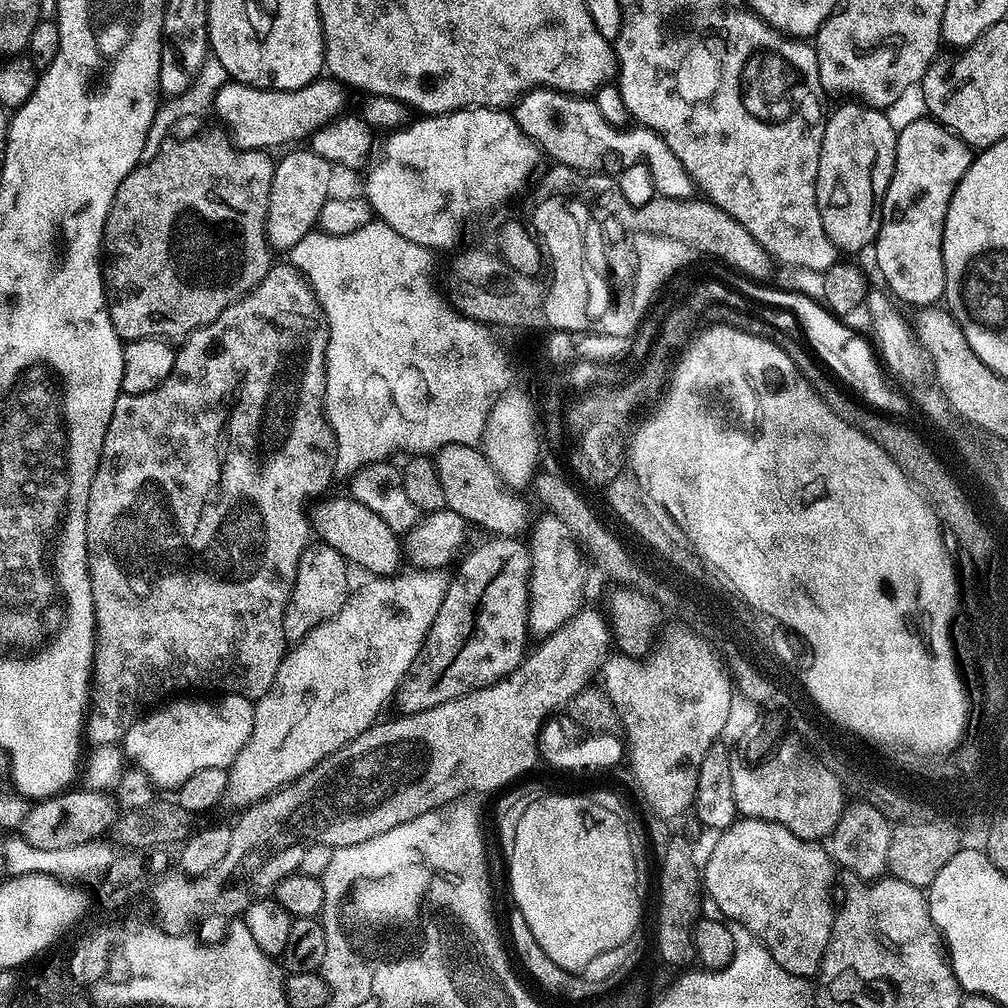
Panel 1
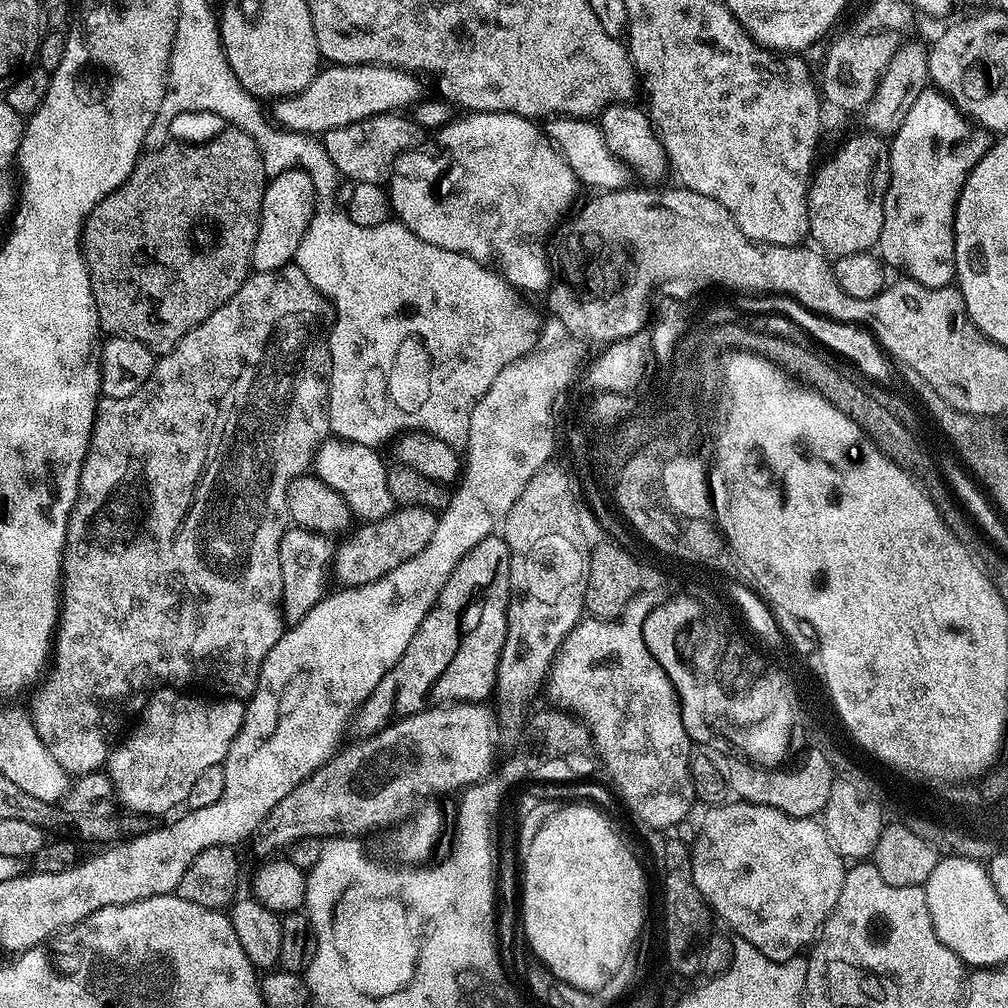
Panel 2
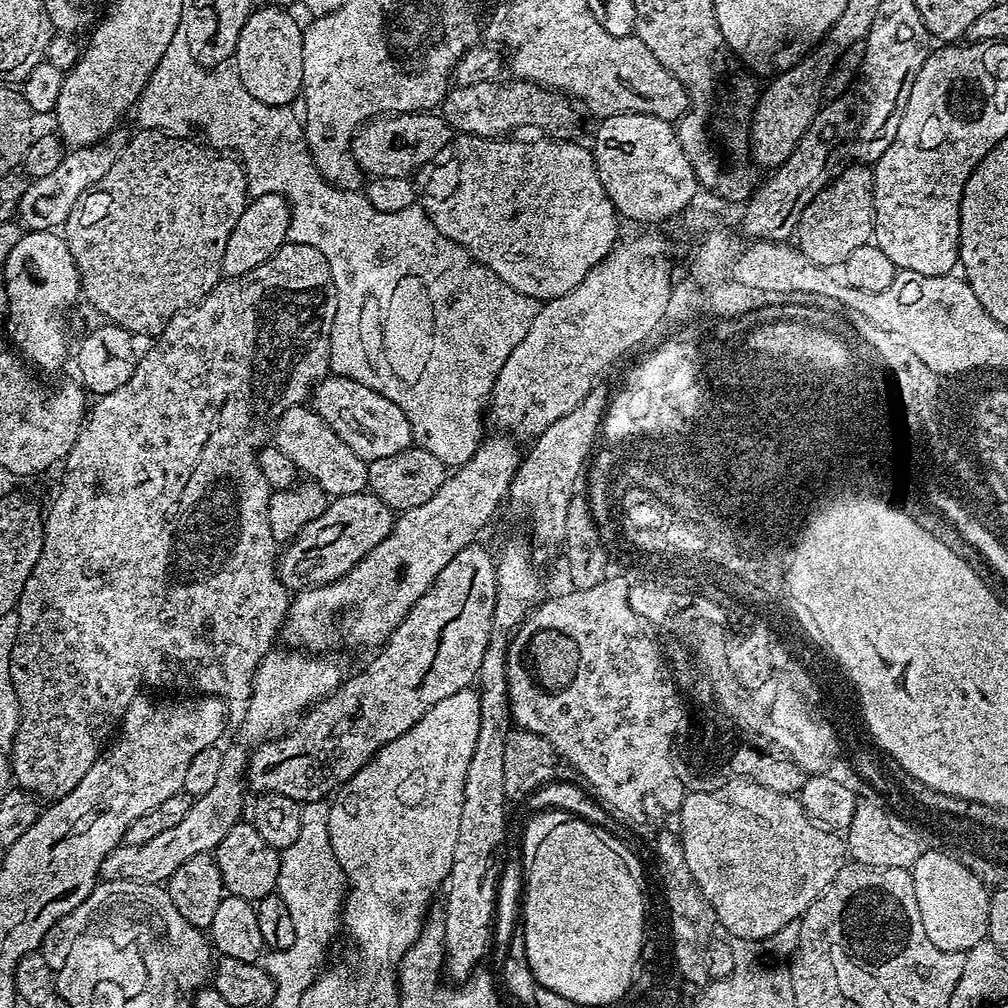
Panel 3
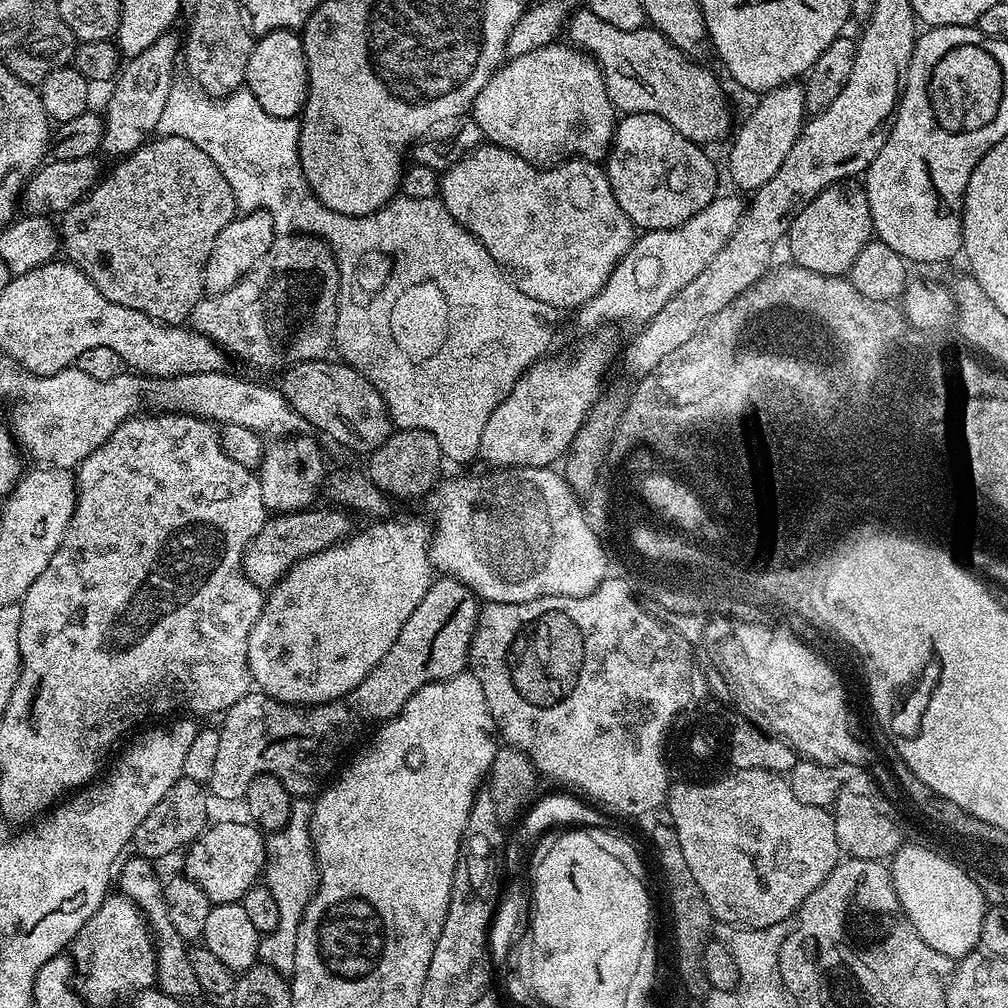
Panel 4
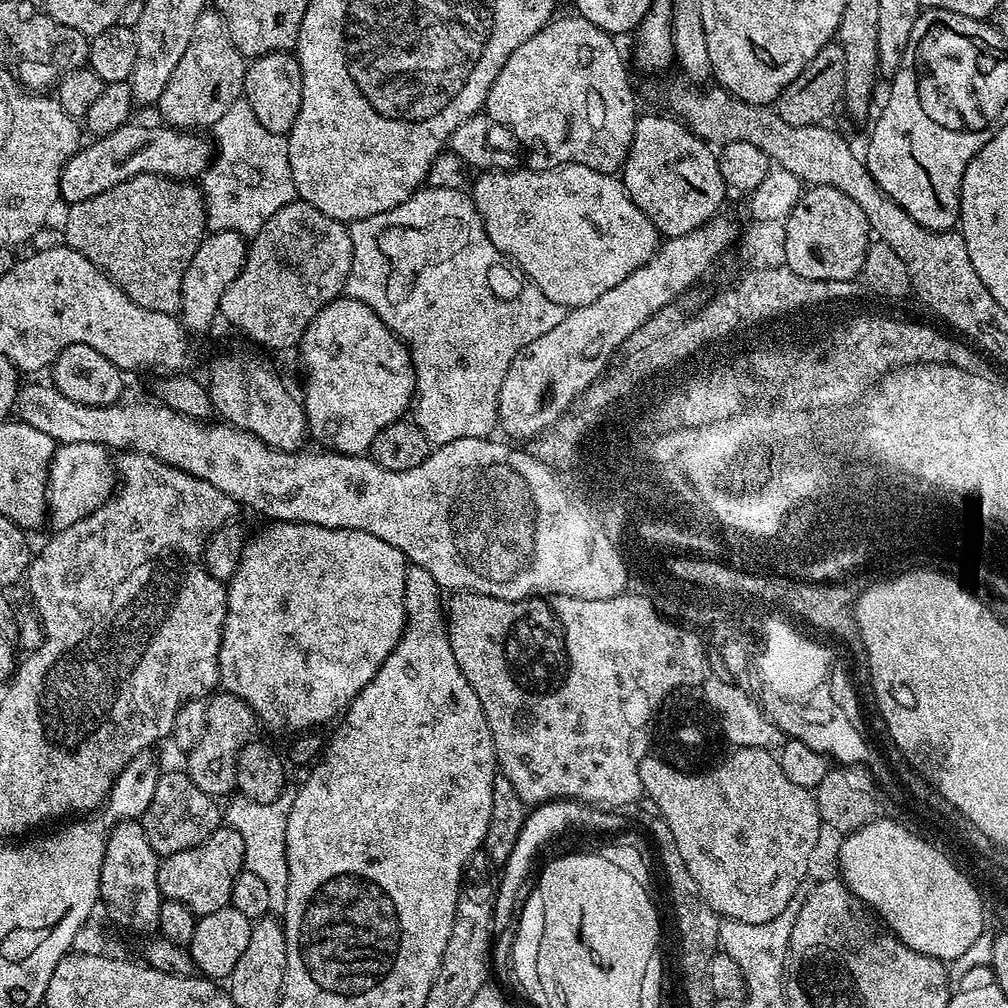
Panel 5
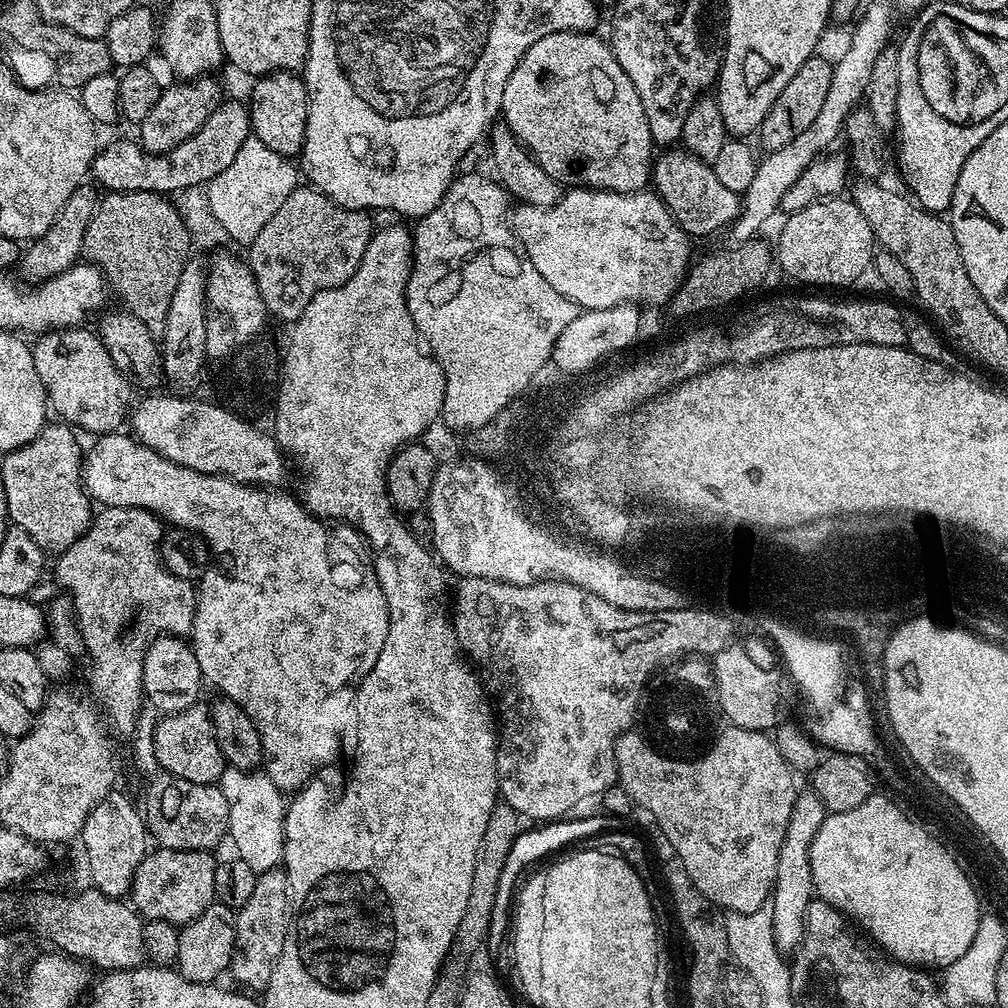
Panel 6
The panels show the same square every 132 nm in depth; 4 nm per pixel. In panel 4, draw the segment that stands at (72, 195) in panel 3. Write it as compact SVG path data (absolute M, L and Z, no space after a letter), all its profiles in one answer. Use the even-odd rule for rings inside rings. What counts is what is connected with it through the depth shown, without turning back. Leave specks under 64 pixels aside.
M169 34L158 38L158 42L154 42L154 46L146 46L146 50L142 50L142 54L131 57L121 67L111 85L113 88L112 97L108 100L108 112L103 113L103 155L123 158L148 143L150 137L156 132L158 118L162 118L166 98L170 98L170 90L177 79L176 64L178 68L178 57L181 52L181 37Z

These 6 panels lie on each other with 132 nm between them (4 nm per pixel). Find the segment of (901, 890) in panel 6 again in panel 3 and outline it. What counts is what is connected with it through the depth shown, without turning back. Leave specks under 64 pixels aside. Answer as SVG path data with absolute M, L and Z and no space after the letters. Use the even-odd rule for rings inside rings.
M925 850L910 871L922 926L934 946L944 952L965 953L986 939L990 892L975 874L946 853Z

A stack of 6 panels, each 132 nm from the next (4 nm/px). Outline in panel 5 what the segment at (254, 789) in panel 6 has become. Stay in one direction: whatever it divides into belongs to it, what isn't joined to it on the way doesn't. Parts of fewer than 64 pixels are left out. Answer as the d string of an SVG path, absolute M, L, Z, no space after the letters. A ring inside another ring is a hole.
M286 790L274 802L254 802L236 794L226 804L227 827L238 830L244 843L244 868L258 874L270 890L270 906L273 910L283 909L288 889L288 863L286 862L286 820L290 818L290 806L296 797L295 791Z

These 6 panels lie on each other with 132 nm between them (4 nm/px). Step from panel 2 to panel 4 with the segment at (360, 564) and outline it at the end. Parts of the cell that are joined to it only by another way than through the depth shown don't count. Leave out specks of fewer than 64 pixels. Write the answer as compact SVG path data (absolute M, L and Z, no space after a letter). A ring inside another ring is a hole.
M336 506L320 507L305 508L302 512L281 512L264 523L260 533L248 543L244 551L244 573L250 582L257 584L261 590L271 590L293 564L353 535L353 517L347 511Z

